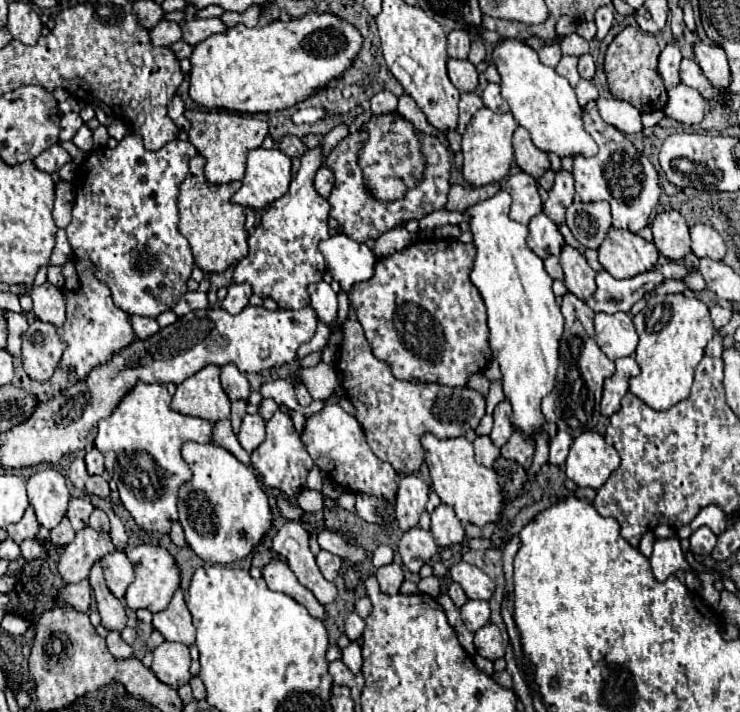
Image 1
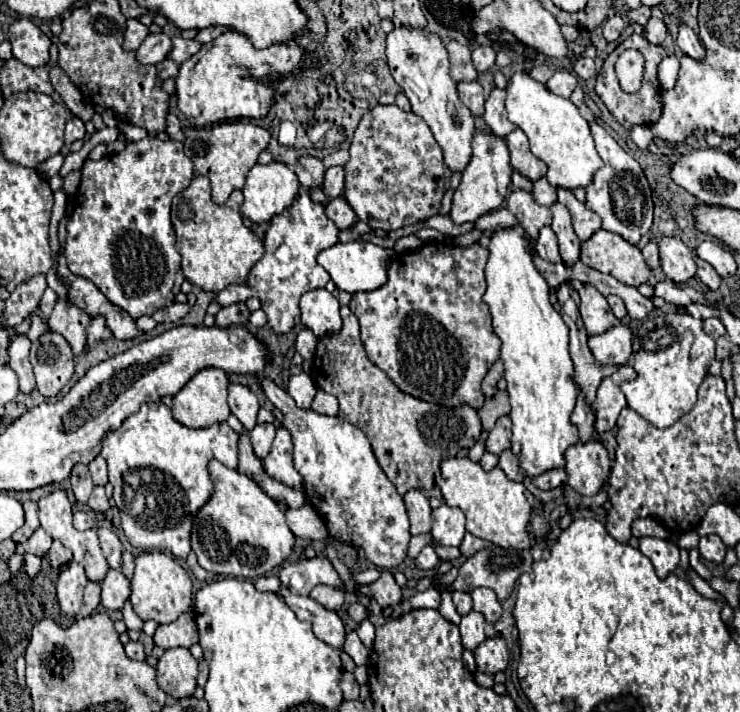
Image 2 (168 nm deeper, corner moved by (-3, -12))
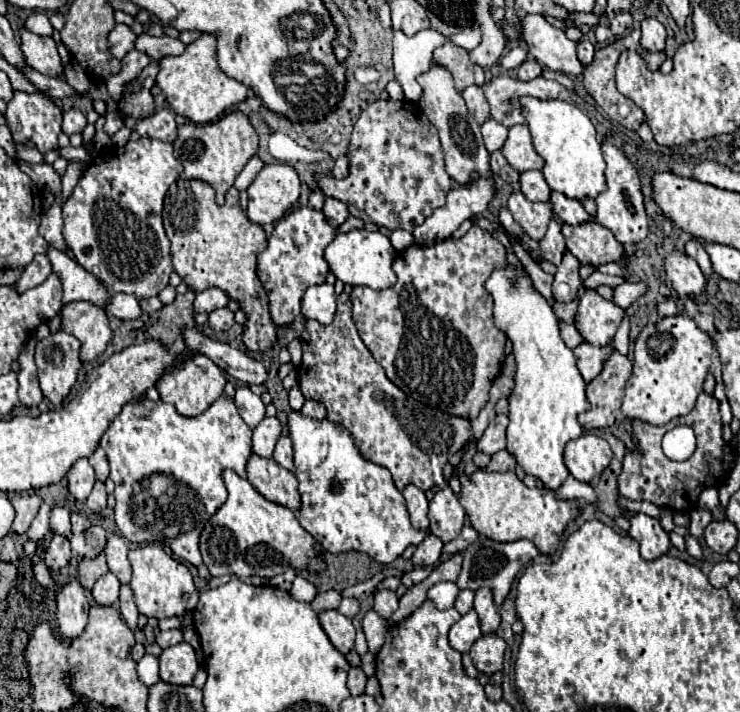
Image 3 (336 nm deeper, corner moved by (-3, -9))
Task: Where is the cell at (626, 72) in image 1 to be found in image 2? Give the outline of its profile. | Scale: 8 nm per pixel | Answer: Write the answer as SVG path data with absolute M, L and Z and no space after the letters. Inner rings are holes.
M632 34L630 38L626 38L626 40L606 58L604 68L602 68L602 72L598 74L598 78L596 78L596 94L602 98L602 102L608 106L608 110L616 116L616 120L618 120L626 130L630 130L630 128L636 126L636 124L652 126L652 124L656 124L658 118L662 116L662 102L660 102L660 84L657 77L657 68L660 62L664 60L664 56L666 56L666 52L664 52L662 46L650 44L644 36ZM628 48L636 48L638 52L642 52L642 56L645 60L643 84L640 90L634 92L634 94L628 94L628 92L624 92L624 90L620 88L618 78L616 78L616 72L614 72L614 62L616 62L616 58L618 58L624 50L628 50Z

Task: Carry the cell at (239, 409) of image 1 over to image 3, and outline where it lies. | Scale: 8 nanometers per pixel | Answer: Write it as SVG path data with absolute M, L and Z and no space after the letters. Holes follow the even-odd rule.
M250 455L248 459L248 481L268 501L284 505L292 511L300 507L298 479L292 471L280 467L274 459Z

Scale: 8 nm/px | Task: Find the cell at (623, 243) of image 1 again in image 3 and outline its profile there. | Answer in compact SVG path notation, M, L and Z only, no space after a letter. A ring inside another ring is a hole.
M586 221L580 225L562 225L562 235L566 239L568 251L582 265L602 265L620 261L624 257L622 245L612 237L612 233L596 221Z

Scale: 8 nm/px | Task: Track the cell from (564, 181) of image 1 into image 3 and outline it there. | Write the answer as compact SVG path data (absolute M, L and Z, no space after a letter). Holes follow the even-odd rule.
M566 253L562 263L558 265L558 273L554 275L554 283L552 283L552 293L556 301L570 303L576 297L580 289L578 269L580 269L580 261L576 261L572 253Z

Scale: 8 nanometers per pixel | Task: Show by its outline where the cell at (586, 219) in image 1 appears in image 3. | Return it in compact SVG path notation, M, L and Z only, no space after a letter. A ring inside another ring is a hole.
M552 191L550 193L550 203L554 213L568 225L580 225L584 221L592 221L592 217L584 211L580 201L572 201L570 197L564 197L562 193Z

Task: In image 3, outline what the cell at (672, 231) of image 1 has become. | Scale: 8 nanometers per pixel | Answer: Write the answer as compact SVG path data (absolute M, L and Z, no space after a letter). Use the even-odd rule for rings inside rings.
M672 251L666 257L666 279L684 297L696 297L706 289L706 277L692 257L680 251Z

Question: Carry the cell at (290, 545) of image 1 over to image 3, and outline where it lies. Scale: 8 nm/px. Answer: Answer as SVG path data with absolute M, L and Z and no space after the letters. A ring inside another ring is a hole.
M338 591L318 593L310 605L312 605L312 609L314 609L316 613L324 613L324 611L328 611L328 609L336 609L336 607L340 605L340 593L338 593Z

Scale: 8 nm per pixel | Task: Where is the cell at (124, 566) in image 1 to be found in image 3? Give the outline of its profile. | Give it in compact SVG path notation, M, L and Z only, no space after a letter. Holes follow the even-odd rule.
M106 573L102 575L94 587L92 587L92 597L98 605L112 605L118 601L118 593L120 593L120 581L116 575Z

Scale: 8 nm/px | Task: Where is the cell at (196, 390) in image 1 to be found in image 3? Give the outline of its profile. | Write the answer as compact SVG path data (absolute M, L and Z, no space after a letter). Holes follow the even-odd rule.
M198 353L198 355L192 355L188 361L180 363L178 367L176 365L168 367L162 373L162 377L158 379L156 389L160 393L160 399L164 403L174 405L174 409L180 415L196 417L196 415L204 413L204 409L208 409L210 403L216 401L216 397L220 397L220 393L224 393L224 385L226 385L226 379L224 379L222 369L212 359Z

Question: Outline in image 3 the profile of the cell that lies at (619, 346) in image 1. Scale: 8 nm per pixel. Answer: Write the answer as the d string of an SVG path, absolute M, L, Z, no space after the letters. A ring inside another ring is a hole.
M580 343L574 349L574 357L576 357L576 365L580 369L580 375L586 383L590 383L602 369L604 365L604 357L608 357L608 353L612 351L612 345L606 345L602 349L596 349L594 345L588 343Z

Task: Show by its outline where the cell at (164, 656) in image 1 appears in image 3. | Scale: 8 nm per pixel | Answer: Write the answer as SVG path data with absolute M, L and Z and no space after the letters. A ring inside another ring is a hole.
M184 641L166 647L158 659L160 659L160 679L172 685L190 685L198 671L196 653Z

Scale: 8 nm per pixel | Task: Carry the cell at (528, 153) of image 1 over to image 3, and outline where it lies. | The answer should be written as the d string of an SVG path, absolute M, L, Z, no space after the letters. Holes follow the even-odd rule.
M526 125L510 127L508 139L502 147L502 155L518 173L528 169L542 169L544 165L544 159L532 147L532 137Z

